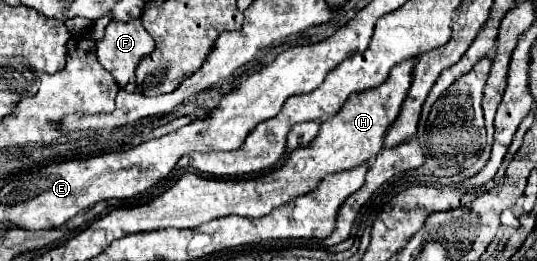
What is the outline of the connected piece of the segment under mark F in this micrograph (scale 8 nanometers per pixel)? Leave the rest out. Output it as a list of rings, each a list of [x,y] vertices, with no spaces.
[[[111,21],[103,41],[97,43],[99,63],[113,75],[119,89],[135,79],[135,69],[143,57],[155,49],[155,41],[143,29],[141,21]]]

